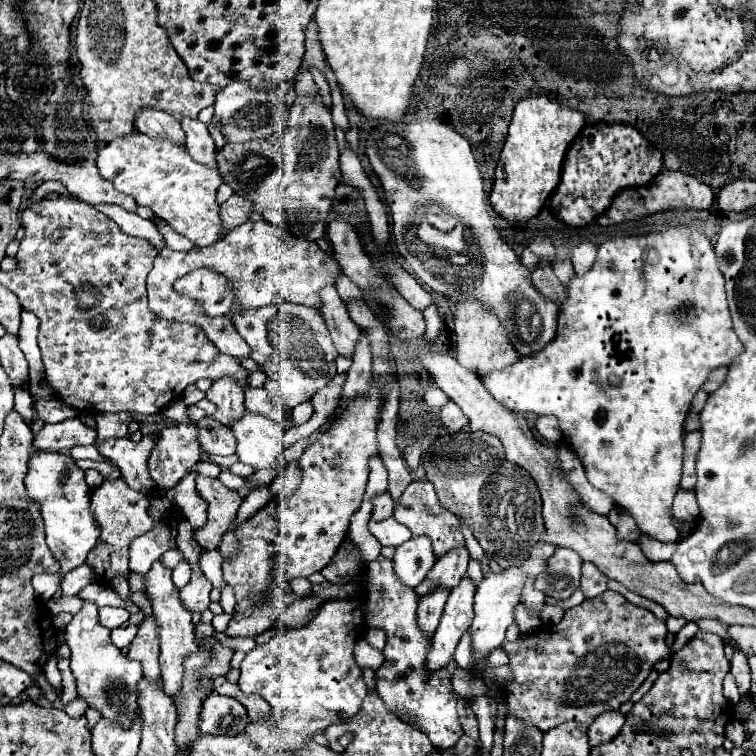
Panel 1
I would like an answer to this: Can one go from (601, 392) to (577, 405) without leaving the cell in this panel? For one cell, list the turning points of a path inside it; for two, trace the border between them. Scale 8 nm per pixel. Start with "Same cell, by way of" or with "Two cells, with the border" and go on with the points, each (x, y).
Same cell, by way of (590, 402)

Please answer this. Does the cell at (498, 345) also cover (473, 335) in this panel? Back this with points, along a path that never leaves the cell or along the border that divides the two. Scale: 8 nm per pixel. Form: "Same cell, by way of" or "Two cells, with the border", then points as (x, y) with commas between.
Same cell, by way of (484, 348)

